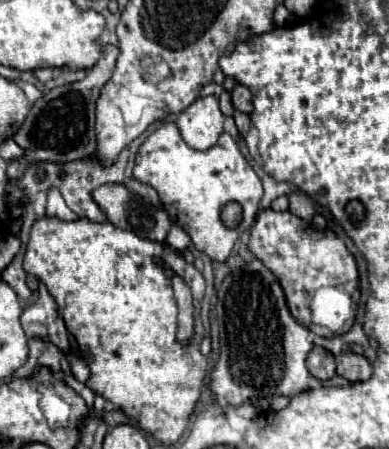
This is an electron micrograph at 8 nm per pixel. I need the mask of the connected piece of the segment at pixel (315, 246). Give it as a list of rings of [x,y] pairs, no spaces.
[[[265,208],[259,212],[255,226],[251,228],[249,234],[249,250],[251,254],[269,268],[277,282],[281,284],[287,306],[293,314],[293,318],[299,324],[307,324],[311,328],[311,318],[309,316],[309,300],[315,290],[323,286],[333,286],[345,292],[355,304],[359,304],[361,292],[359,292],[359,270],[357,262],[347,250],[345,242],[333,232],[333,230],[317,230],[311,226],[311,222],[291,214],[289,210],[285,212],[275,212],[271,208]]]

